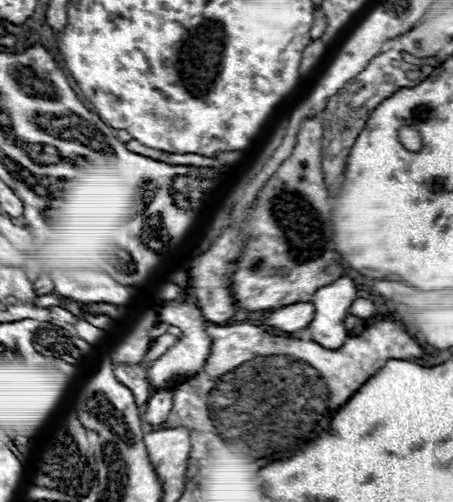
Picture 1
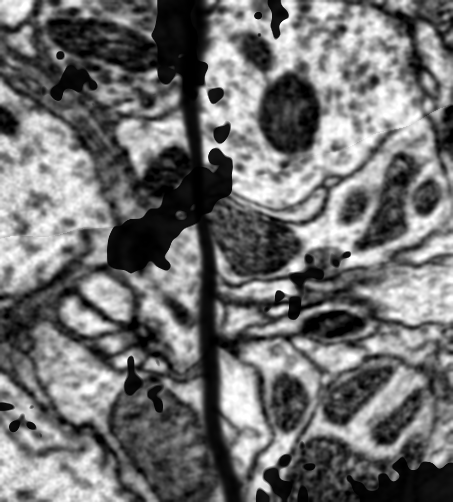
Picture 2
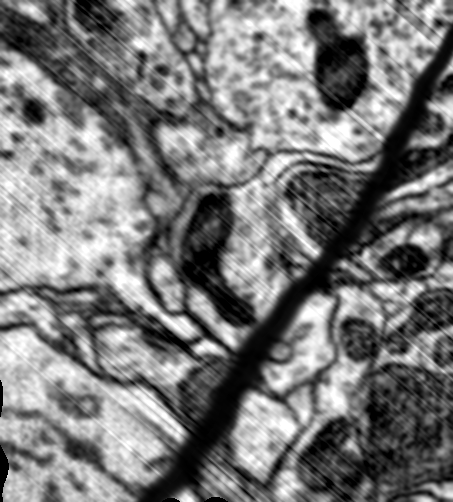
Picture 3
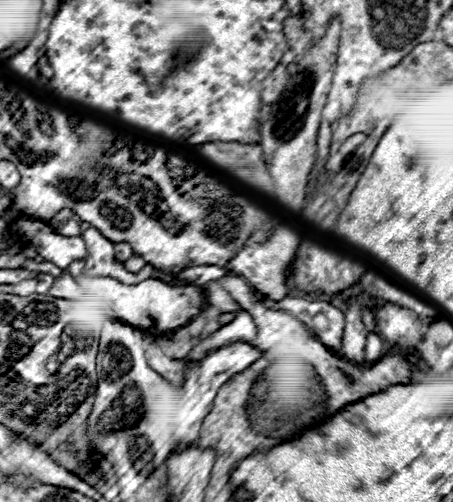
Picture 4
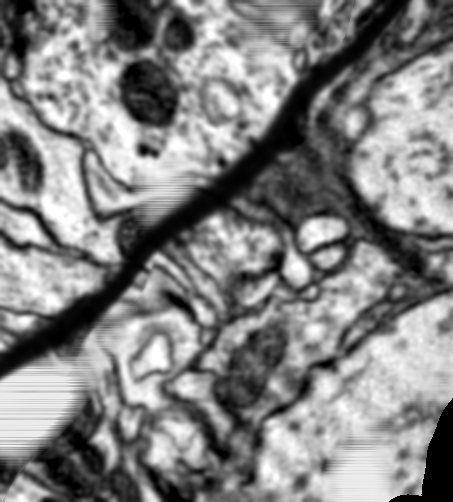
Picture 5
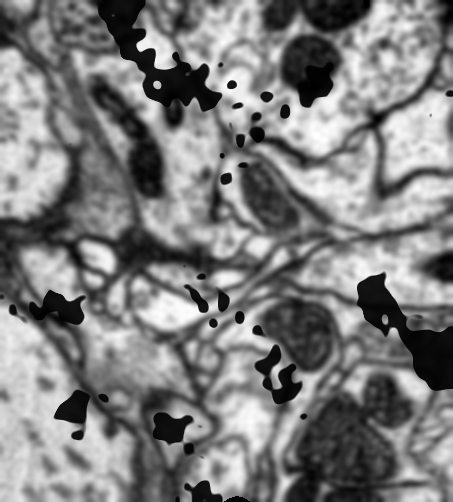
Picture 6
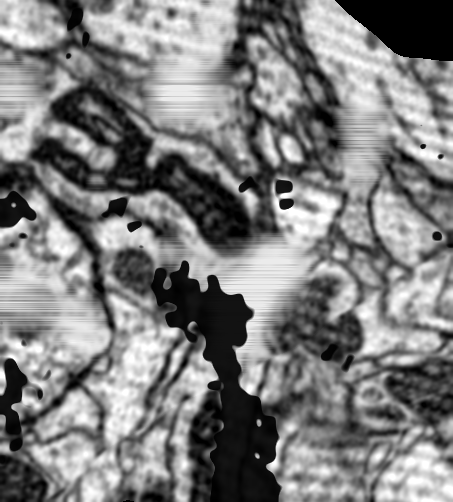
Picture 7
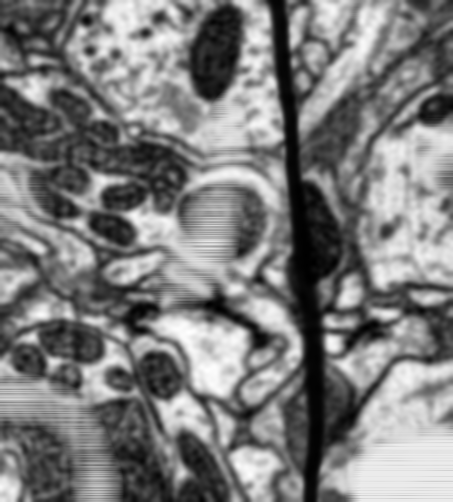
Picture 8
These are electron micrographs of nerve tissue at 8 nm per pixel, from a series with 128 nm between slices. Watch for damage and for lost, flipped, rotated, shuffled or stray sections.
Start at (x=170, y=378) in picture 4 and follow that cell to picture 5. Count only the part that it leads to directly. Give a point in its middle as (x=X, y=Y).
(x=129, y=420)

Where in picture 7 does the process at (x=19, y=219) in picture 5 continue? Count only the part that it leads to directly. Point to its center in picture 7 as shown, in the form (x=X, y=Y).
(x=142, y=344)

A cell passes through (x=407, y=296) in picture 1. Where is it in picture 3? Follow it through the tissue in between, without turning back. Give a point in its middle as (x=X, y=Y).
(x=89, y=297)

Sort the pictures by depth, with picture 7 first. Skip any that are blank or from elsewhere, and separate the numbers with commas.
7, 6, 5, 2, 3, 8, 1, 4

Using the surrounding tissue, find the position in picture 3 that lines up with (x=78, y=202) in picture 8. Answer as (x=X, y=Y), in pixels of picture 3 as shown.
(x=425, y=155)

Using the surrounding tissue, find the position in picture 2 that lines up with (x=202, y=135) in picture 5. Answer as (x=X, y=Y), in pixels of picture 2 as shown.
(x=242, y=146)

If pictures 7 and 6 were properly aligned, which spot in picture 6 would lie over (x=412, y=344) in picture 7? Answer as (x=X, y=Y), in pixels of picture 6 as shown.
(x=286, y=413)

